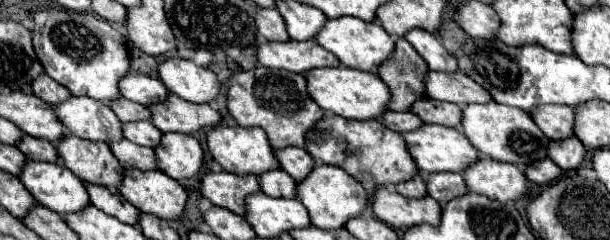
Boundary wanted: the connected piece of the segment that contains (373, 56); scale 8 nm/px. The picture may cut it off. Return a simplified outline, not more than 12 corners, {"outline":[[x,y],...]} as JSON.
{"outline":[[328,20],[316,42],[344,66],[376,72],[394,40],[374,22]]}

